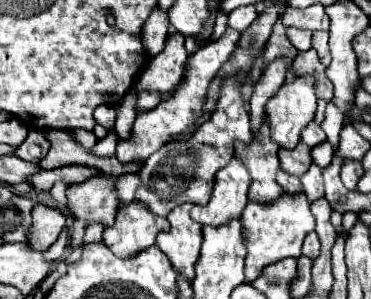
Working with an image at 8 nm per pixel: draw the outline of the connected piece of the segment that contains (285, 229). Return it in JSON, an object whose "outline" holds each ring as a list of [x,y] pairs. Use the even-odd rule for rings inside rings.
{"outline":[[[284,193],[278,201],[268,205],[250,201],[240,221],[242,221],[242,237],[246,243],[246,267],[244,267],[246,281],[244,283],[252,283],[254,279],[258,279],[262,269],[268,267],[270,263],[276,263],[286,257],[298,259],[302,255],[304,237],[310,231],[314,231],[314,217],[310,213],[310,203],[306,201],[304,193],[298,193],[298,195]]]}

